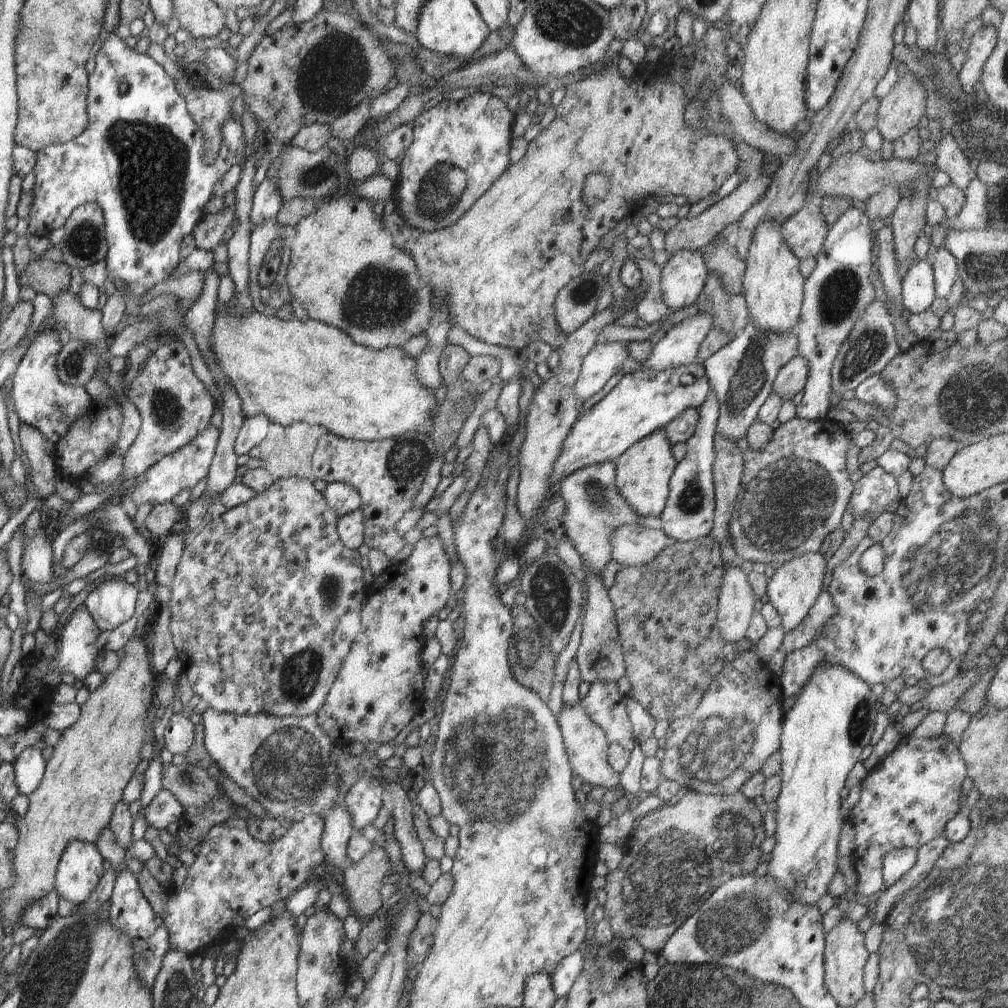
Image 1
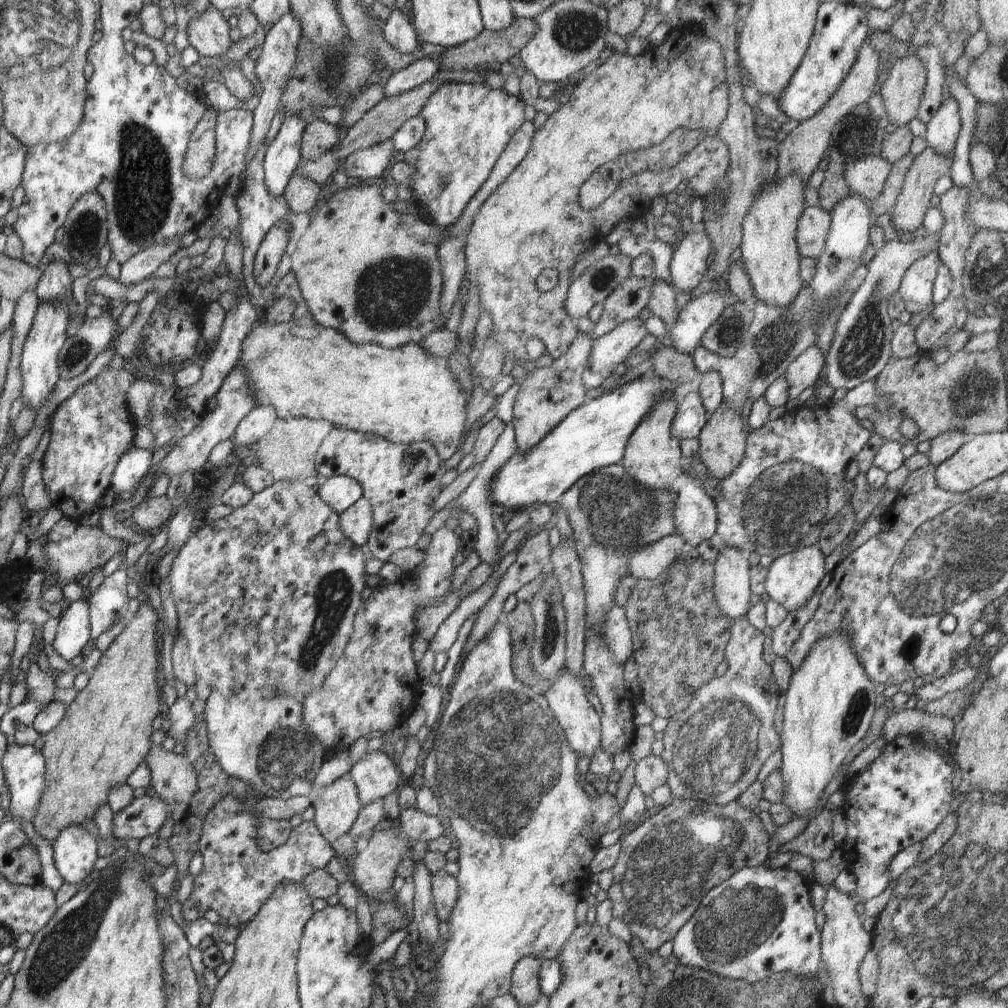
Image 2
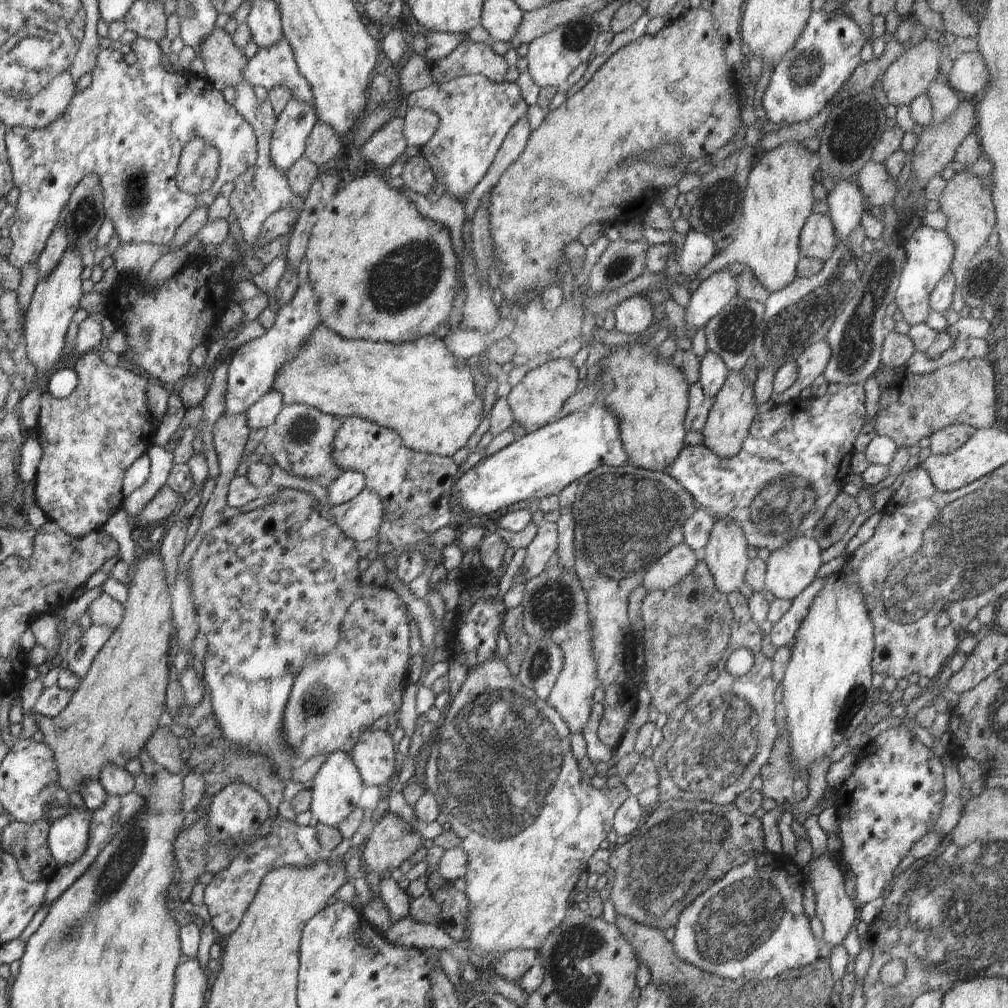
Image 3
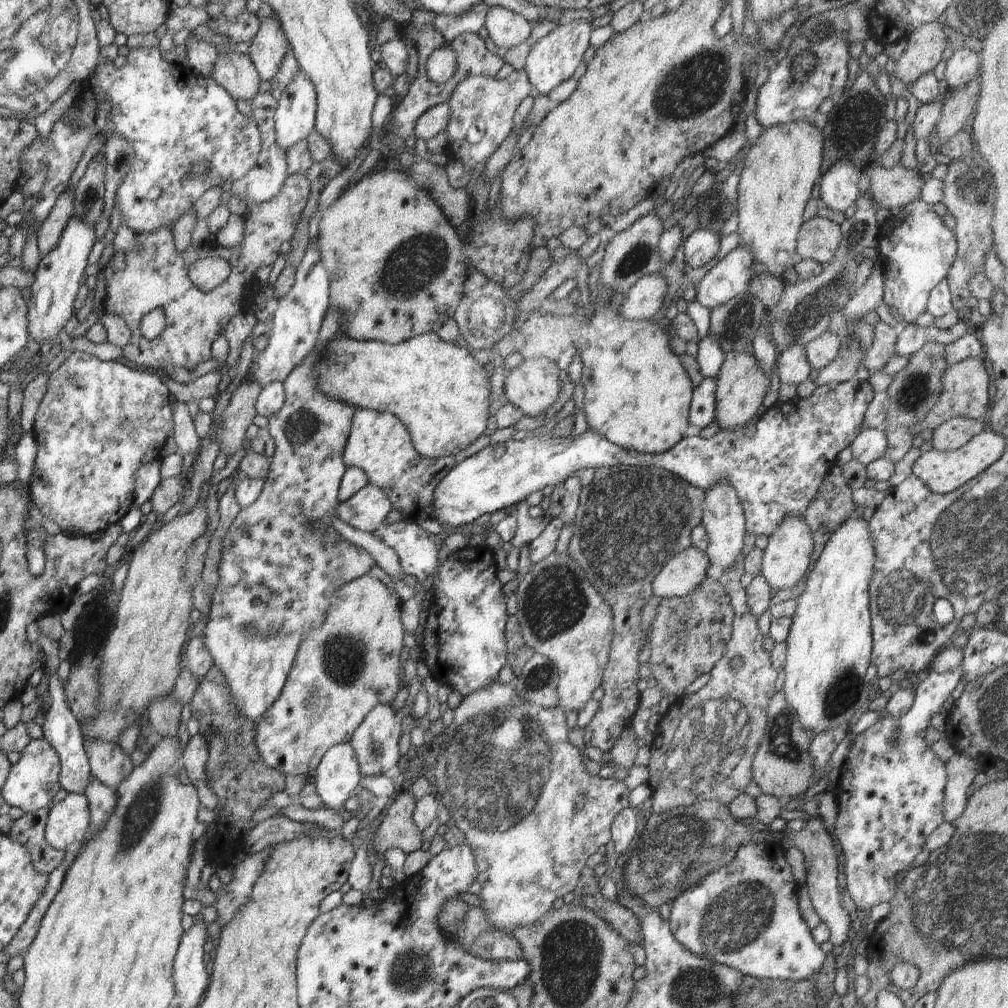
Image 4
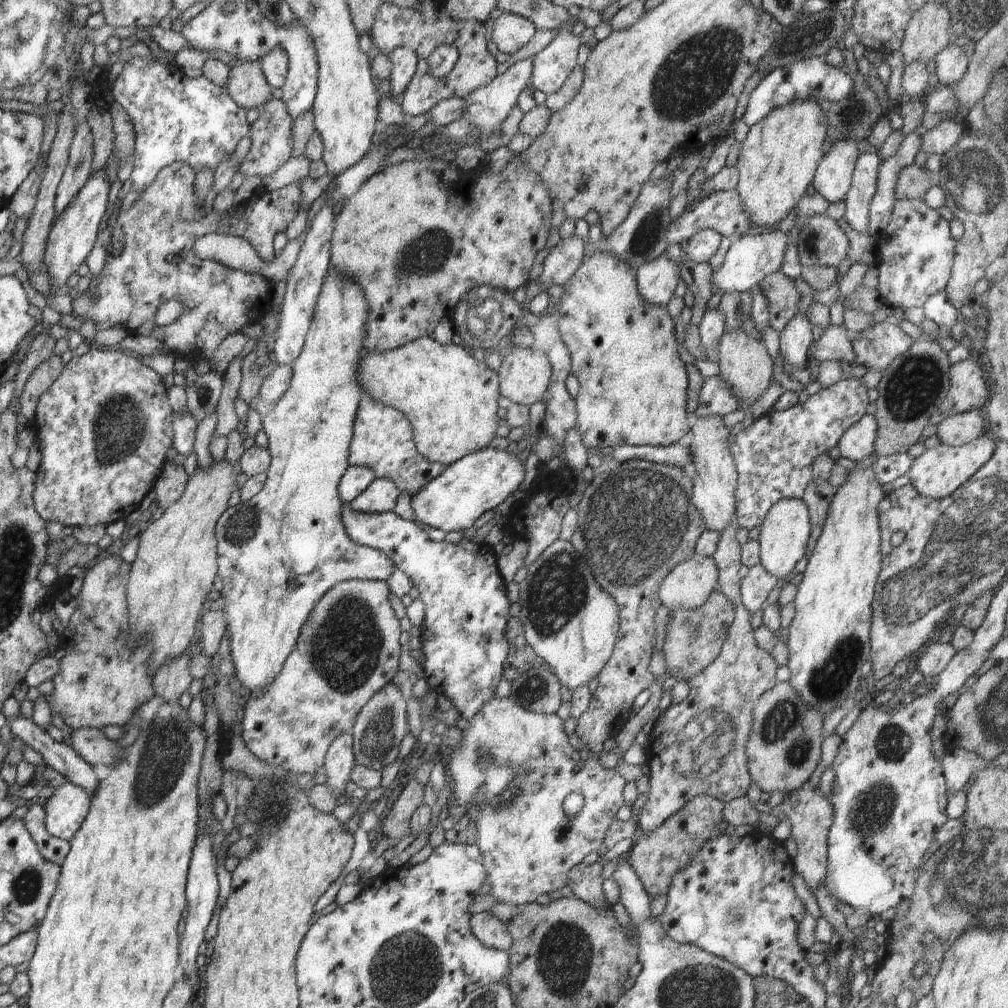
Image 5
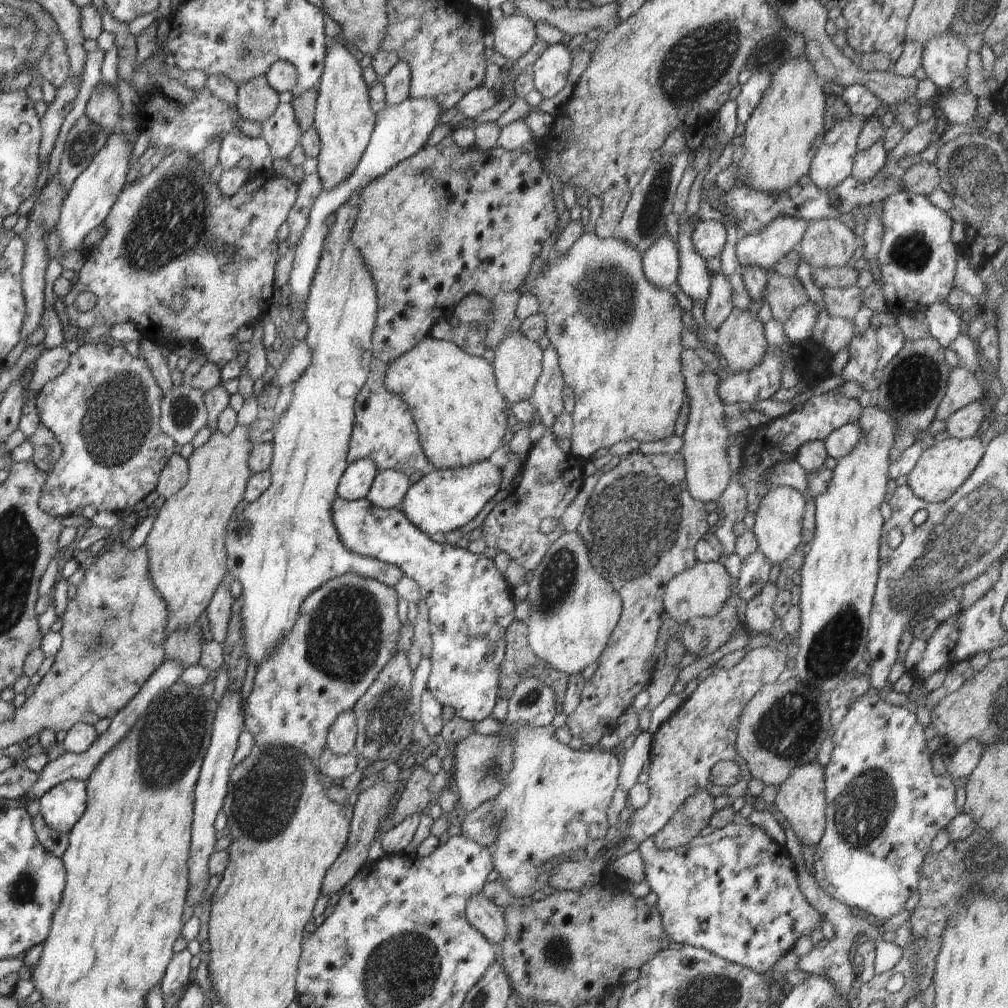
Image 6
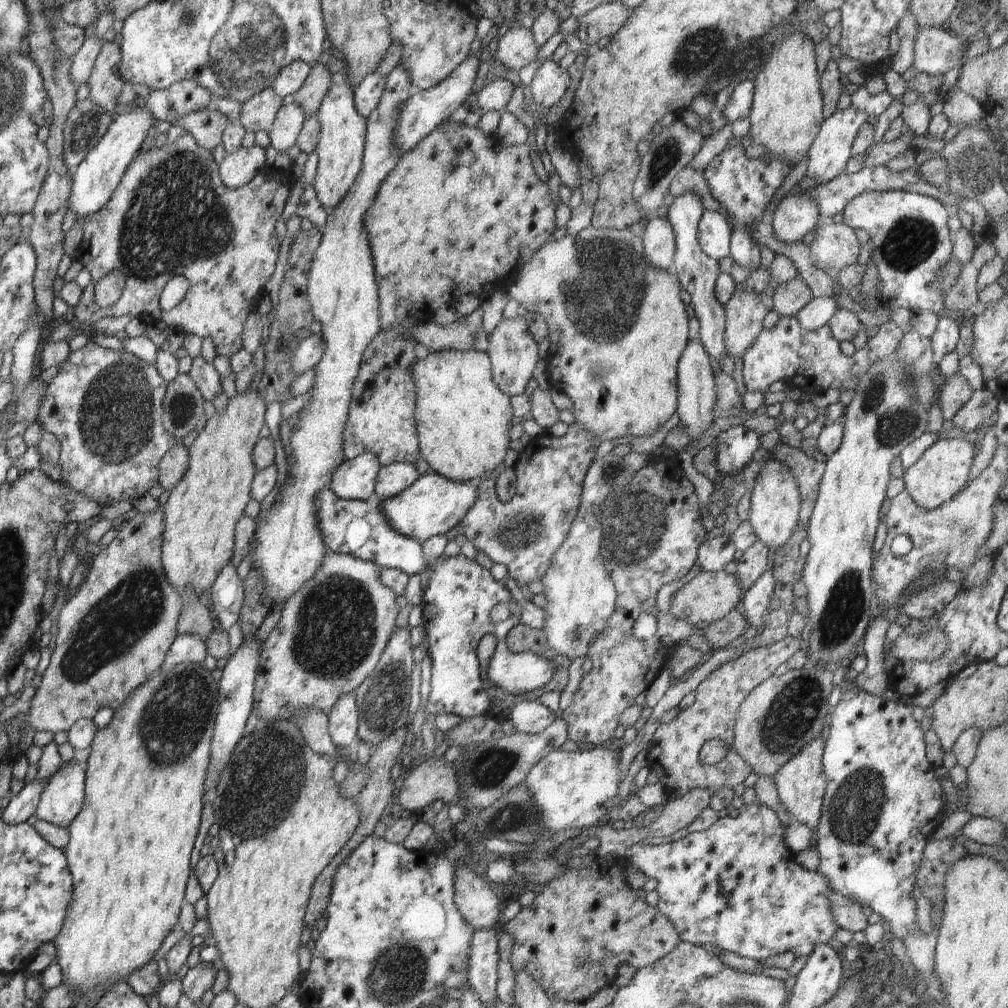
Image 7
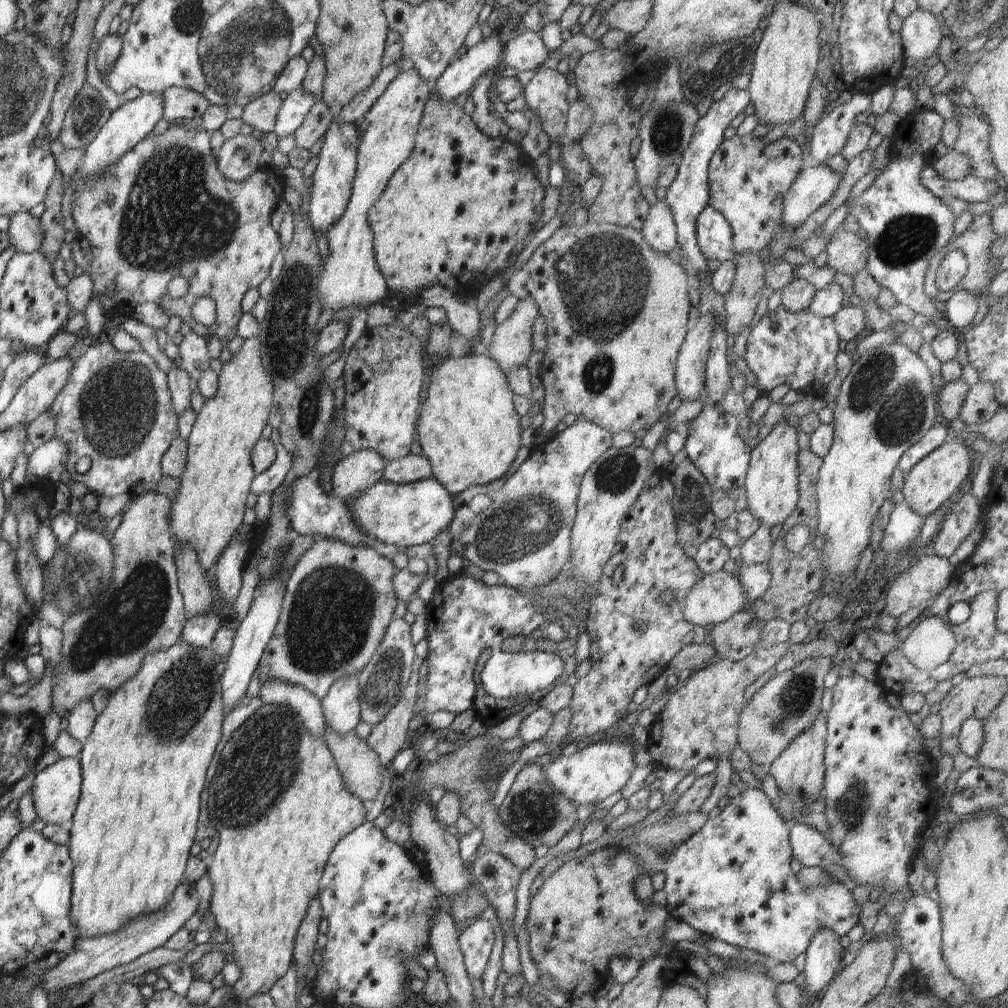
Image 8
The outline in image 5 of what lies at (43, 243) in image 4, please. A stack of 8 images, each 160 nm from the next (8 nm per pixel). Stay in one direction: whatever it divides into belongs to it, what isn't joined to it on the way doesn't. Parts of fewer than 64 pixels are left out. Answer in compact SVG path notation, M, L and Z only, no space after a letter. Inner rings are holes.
M84 120L78 125L78 128L74 133L72 144L70 145L69 148L69 161L68 164L66 165L66 168L64 169L62 178L60 179L60 182L58 183L57 186L57 191L55 194L55 220L53 221L53 224L54 222L56 222L57 216L65 209L65 206L74 198L74 196L78 194L80 188L82 188L84 186L84 183L88 180L88 177L93 172L93 162L94 162L93 134L92 131L90 130L90 127L88 126L88 123L86 122L86 120Z

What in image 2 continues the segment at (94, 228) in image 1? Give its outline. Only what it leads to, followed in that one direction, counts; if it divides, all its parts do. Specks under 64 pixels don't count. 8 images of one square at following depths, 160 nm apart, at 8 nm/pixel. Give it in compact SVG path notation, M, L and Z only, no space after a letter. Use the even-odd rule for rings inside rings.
M98 192L78 197L63 227L62 244L72 261L80 266L91 266L96 262L102 246L107 243L107 212Z

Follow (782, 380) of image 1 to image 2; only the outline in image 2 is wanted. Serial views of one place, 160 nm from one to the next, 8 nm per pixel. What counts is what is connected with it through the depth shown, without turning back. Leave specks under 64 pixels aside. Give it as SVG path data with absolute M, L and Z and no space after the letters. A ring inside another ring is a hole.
M815 346L802 352L786 370L784 378L788 384L788 399L798 399L803 390L814 386L824 366L824 356Z

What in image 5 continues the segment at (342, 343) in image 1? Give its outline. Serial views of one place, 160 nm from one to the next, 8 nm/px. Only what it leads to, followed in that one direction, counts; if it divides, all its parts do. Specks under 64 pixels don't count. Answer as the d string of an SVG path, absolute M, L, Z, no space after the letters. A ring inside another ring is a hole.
M422 337L401 346L400 348L386 351L385 353L366 351L363 349L363 357L360 359L357 368L357 377L360 384L363 386L364 392L372 395L374 400L377 400L379 403L386 404L386 406L394 407L396 410L399 410L406 415L406 418L410 421L412 427L413 439L416 443L418 452L428 460L440 463L445 467L457 460L460 460L463 456L485 449L488 444L492 442L492 438L496 436L496 429L501 423L496 414L496 411L498 410L497 401L501 396L499 391L499 376L497 375L497 372L492 371L488 365L486 365L485 361L476 360L476 358L470 355L467 347L464 348L456 345L455 343L441 345L438 344L438 341L435 341L433 337Z

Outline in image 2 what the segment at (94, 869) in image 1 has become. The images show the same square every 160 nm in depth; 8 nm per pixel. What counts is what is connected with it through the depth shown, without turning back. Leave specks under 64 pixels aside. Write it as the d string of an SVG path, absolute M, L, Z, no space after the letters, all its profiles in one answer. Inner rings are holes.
M78 825L68 826L60 832L52 848L54 865L61 882L80 888L90 879L90 873L99 858L97 841Z

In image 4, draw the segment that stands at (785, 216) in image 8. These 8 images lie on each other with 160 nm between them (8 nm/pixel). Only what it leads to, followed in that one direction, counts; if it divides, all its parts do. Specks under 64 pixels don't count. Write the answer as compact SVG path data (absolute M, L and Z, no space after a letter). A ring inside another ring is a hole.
M746 248L732 250L710 268L696 288L696 301L712 311L740 294L748 293L755 260Z

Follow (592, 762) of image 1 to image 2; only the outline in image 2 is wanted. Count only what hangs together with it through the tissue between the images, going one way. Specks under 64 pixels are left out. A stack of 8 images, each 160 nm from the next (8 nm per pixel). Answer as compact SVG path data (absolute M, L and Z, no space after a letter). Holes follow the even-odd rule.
M567 671L564 676L560 676L551 683L550 690L543 696L565 733L570 748L576 752L577 758L582 756L592 758L602 746L601 718L586 698L585 687L581 682L580 675L574 676Z

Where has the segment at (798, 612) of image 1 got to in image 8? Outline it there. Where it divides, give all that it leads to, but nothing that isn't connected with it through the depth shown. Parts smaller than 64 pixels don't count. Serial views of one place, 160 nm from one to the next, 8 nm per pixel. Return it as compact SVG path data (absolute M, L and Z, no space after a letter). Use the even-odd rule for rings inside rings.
M782 419L770 433L752 449L752 458L745 478L748 510L758 518L766 528L783 525L794 512L799 499L799 472L797 456L799 452L796 440L797 430Z

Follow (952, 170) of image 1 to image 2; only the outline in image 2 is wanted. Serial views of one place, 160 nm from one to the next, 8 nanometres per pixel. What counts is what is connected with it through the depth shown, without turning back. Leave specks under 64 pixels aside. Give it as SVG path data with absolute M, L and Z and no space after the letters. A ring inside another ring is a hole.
M946 98L927 124L926 142L934 152L953 158L960 128L962 120L960 120L959 106L954 98Z

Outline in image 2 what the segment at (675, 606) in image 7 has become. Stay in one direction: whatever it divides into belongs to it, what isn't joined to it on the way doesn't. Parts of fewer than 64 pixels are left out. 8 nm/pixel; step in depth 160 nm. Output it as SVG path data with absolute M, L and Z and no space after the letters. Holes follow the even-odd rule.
M670 534L658 542L634 550L628 558L629 574L636 579L654 580L687 548L687 543L678 535Z

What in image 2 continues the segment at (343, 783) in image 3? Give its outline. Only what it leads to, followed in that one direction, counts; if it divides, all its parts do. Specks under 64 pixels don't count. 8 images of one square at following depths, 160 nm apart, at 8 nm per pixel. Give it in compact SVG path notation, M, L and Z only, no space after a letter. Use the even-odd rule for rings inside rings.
M342 776L322 789L311 803L316 811L313 820L330 844L350 832L362 807L350 776Z

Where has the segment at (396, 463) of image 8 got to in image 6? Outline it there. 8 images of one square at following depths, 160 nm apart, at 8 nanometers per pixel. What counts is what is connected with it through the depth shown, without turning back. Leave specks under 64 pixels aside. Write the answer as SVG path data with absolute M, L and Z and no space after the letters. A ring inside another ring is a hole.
M384 469L377 472L366 498L375 507L400 508L402 499L411 485L409 477L402 471Z

